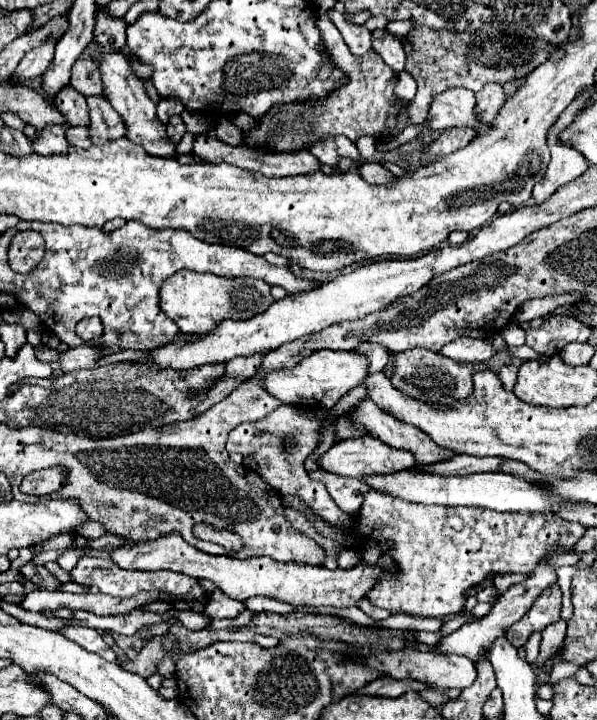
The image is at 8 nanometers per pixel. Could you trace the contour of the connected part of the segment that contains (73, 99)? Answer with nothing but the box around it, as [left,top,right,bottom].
[54,86,88,126]

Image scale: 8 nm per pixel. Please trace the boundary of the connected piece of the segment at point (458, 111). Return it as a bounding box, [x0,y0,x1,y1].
[426,88,488,132]

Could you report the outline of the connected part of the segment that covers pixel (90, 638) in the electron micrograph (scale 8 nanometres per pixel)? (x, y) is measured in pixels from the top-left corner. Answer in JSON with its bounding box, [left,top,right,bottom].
[60,626,116,662]

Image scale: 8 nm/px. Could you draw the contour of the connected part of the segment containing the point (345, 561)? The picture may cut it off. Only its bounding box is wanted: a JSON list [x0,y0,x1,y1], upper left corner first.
[338,548,361,569]

